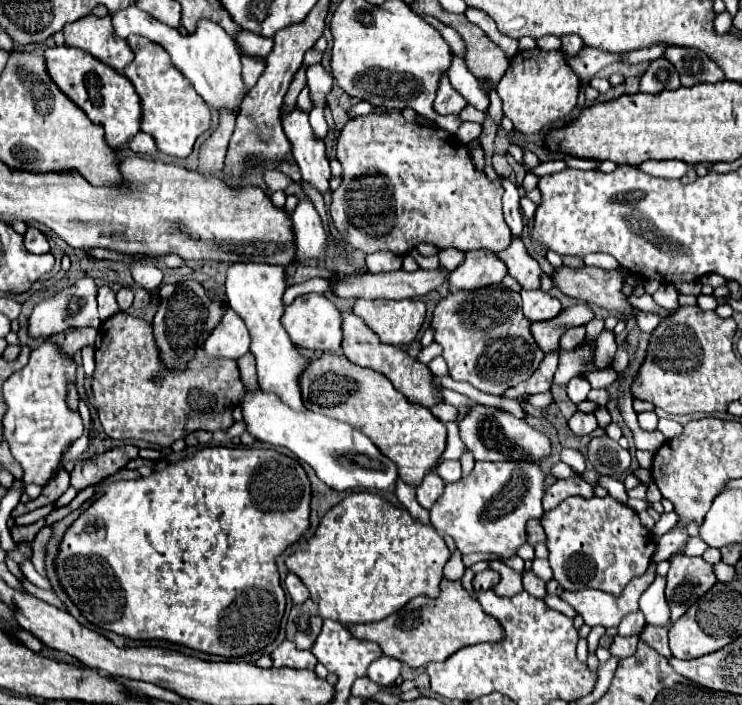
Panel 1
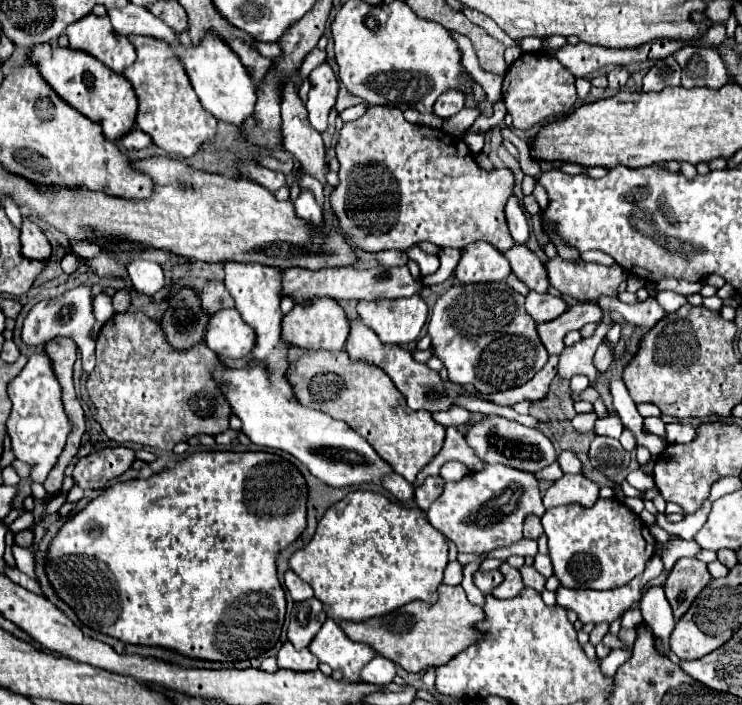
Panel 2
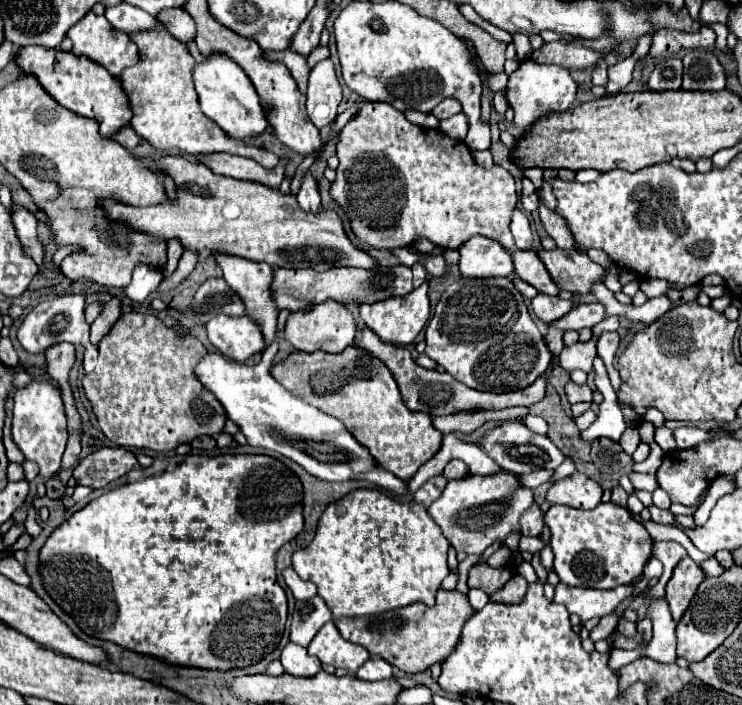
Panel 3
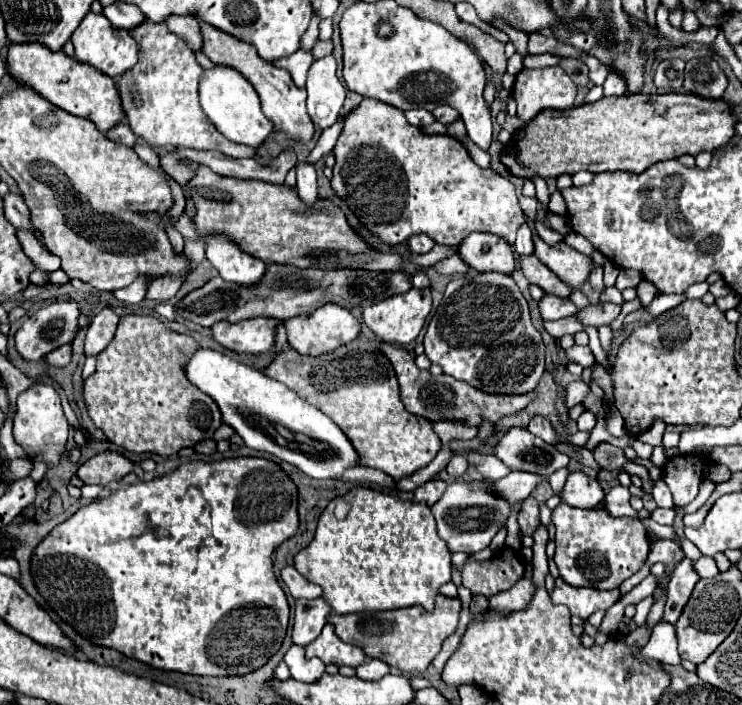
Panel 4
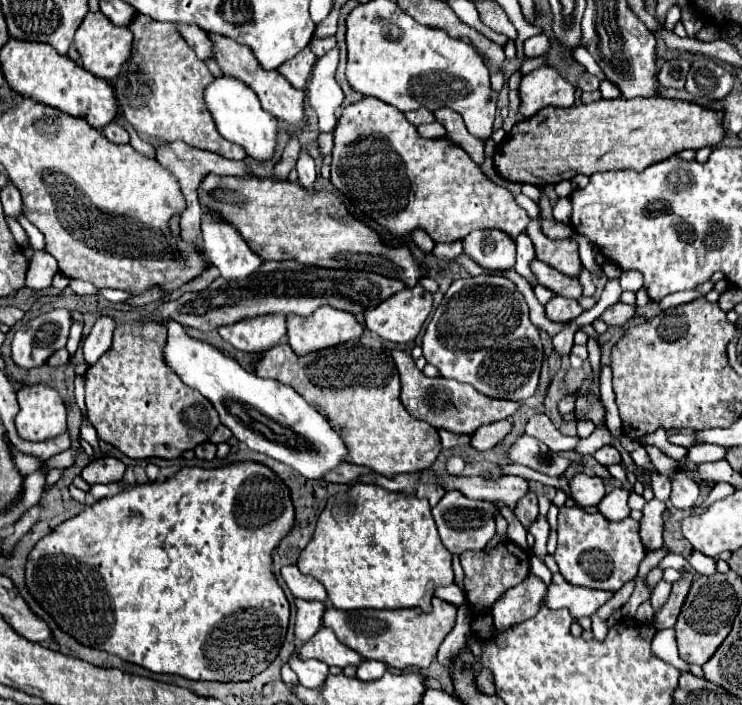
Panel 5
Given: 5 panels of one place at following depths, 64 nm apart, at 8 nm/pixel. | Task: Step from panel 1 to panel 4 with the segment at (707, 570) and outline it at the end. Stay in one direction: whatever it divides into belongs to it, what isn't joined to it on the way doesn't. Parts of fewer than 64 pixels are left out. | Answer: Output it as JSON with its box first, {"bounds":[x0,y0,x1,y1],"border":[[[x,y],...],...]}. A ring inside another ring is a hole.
{"bounds":[662,558,700,624],"border":[[[684,558],[674,566],[672,578],[668,582],[668,602],[666,602],[664,616],[662,616],[664,622],[676,624],[676,620],[682,614],[682,608],[688,602],[688,596],[692,594],[692,588],[696,586],[698,580],[700,580],[700,576],[692,568],[692,560]]]}

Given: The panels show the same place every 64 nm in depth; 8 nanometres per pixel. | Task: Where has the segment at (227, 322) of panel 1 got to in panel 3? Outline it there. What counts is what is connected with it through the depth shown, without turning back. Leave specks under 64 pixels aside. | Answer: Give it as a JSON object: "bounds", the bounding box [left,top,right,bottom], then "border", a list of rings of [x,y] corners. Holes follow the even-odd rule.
{"bounds":[206,316,266,362],"border":[[[214,316],[206,324],[206,330],[214,348],[236,362],[244,362],[266,348],[260,326],[248,316],[242,318]]]}

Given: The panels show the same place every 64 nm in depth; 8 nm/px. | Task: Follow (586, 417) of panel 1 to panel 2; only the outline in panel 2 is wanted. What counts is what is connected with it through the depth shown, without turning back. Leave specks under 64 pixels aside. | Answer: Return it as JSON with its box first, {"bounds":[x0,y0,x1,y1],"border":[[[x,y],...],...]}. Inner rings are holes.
{"bounds":[572,412,596,432],"border":[[[594,412],[576,414],[574,420],[572,420],[572,426],[574,426],[578,432],[592,432],[594,422],[596,422],[596,414],[594,414]]]}

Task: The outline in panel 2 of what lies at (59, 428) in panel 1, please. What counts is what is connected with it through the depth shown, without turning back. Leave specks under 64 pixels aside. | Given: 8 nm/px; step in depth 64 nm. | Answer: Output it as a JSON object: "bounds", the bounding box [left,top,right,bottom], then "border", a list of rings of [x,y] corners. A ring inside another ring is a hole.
{"bounds":[6,352,70,482],"border":[[[44,352],[30,356],[24,370],[8,386],[8,396],[12,400],[12,412],[6,422],[8,434],[12,438],[12,448],[14,448],[14,454],[18,456],[18,460],[24,460],[32,466],[30,478],[34,482],[46,480],[48,472],[54,468],[58,456],[62,454],[66,438],[70,434],[70,422],[64,412],[60,394],[62,394],[60,384],[56,380],[56,376],[50,368],[50,360]]]}

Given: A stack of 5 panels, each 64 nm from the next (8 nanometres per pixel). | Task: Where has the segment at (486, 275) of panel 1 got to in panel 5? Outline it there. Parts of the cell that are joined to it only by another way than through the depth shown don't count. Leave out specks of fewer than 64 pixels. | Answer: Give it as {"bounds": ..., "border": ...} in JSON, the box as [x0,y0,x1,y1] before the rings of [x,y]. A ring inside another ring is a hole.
{"bounds":[464,230,516,270],"border":[[[476,230],[470,232],[464,240],[464,252],[476,260],[480,266],[490,270],[508,270],[514,268],[516,244],[502,230]]]}

